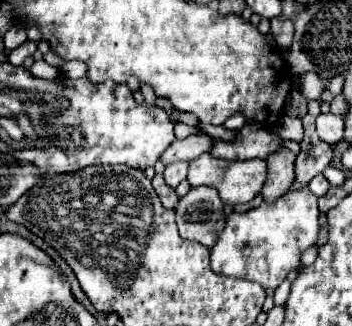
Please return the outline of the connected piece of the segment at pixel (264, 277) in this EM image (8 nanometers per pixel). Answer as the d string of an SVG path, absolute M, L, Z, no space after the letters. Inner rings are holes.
M309 189L289 191L271 205L261 205L247 213L231 213L225 229L211 249L211 269L215 273L259 283L263 289L279 287L291 269L299 267L301 253L315 245L319 233L317 197Z

